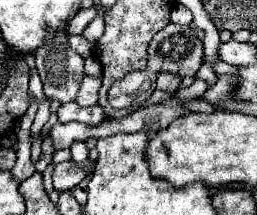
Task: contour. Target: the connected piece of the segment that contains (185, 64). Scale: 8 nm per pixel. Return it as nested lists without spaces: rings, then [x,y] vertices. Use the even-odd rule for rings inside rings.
[[[167,24],[163,30],[159,30],[149,46],[149,66],[147,74],[151,80],[155,80],[155,74],[161,70],[175,72],[179,76],[195,76],[203,62],[203,42],[197,38],[191,26],[181,26],[181,24]]]

